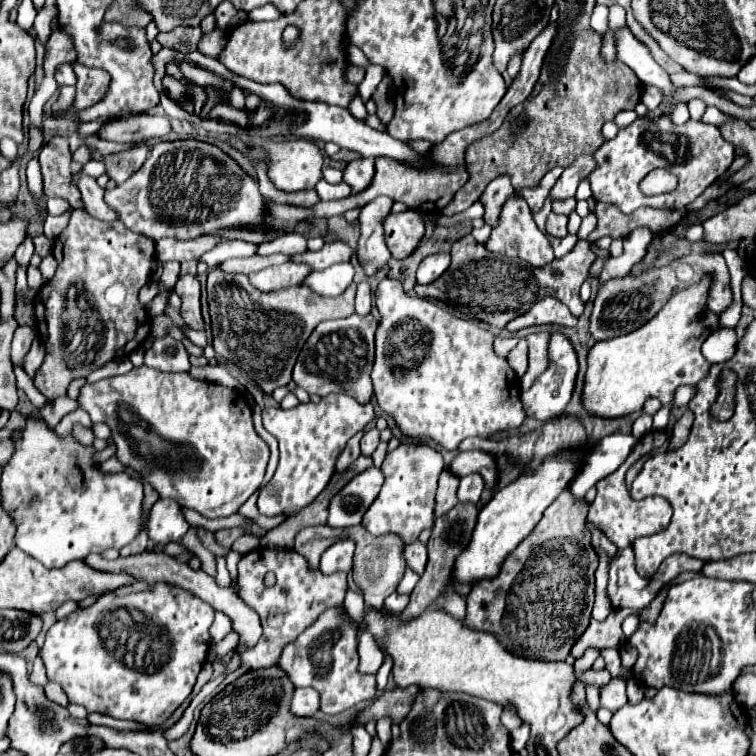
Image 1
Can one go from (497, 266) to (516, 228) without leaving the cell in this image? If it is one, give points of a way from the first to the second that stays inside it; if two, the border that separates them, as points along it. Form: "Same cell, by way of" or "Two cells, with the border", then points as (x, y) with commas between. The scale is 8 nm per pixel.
Two cells, with the border (484, 244), (485, 249), (488, 249), (490, 252), (500, 253), (502, 256), (510, 258), (522, 259), (533, 267), (544, 267), (552, 263), (556, 258)

